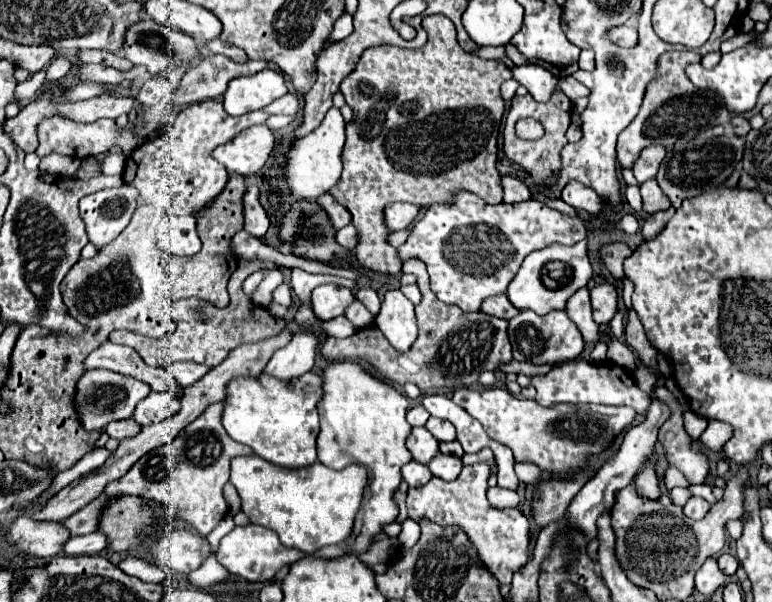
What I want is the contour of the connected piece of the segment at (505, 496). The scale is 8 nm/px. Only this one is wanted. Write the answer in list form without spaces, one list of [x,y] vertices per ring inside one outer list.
[[[500,486],[488,488],[488,500],[496,508],[514,508],[520,502],[520,498],[514,490],[506,490],[506,488],[500,488]]]

